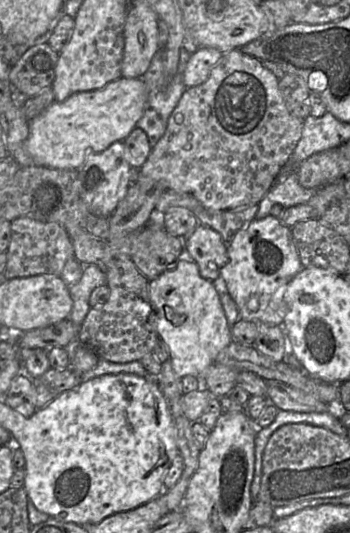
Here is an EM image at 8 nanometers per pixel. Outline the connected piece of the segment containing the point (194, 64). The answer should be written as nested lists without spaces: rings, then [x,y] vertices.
[[[199,47],[192,53],[183,73],[186,89],[204,83],[222,56],[220,50],[212,47]]]

